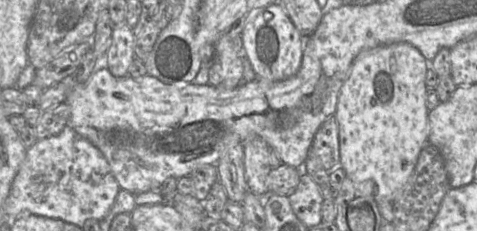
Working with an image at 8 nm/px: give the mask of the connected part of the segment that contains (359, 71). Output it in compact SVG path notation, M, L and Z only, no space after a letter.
M406 42L393 43L362 52L353 62L340 89L334 114L339 127L340 164L346 177L363 193L370 194L377 204L394 201L428 142L426 72L426 58L415 46Z

